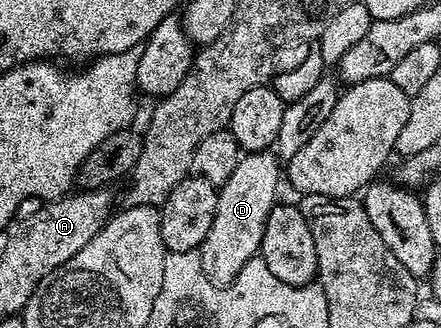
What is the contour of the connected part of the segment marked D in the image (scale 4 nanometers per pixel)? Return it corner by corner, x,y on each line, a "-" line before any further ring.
271,149
256,154
245,153
238,168
230,172
230,180
218,190
218,204
214,224
206,232
206,240
198,247
202,268
209,282
215,286
228,286
238,272
246,268
251,258
257,257
262,244
262,232
273,206
277,205
276,189
282,186
282,162

